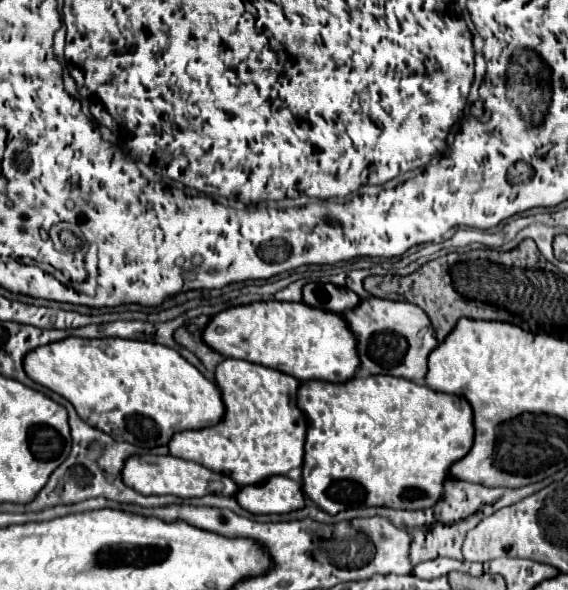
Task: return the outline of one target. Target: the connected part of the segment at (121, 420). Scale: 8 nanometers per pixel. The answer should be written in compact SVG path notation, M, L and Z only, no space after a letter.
M70 336L28 352L24 372L36 384L66 398L86 424L144 450L168 444L176 432L212 426L224 416L218 386L162 344Z

